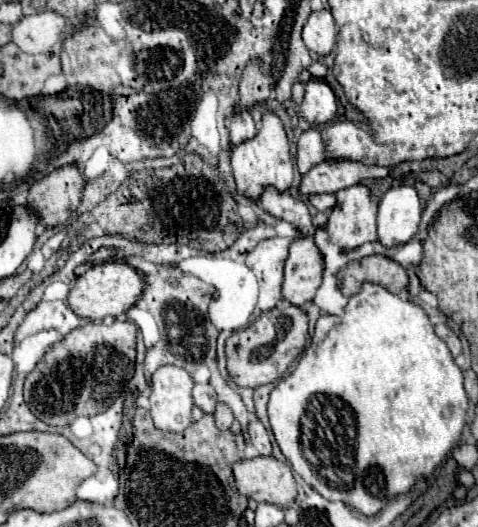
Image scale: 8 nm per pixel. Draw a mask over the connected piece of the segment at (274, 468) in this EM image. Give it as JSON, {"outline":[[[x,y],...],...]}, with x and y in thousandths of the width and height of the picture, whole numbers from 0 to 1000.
{"outline":[[[573,865],[498,873],[485,884],[498,930],[536,953],[598,960],[619,945],[619,915],[598,877]]]}

